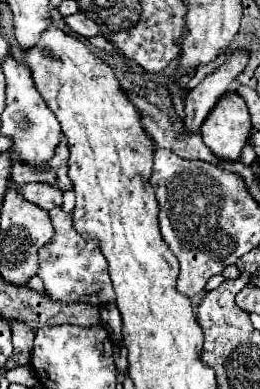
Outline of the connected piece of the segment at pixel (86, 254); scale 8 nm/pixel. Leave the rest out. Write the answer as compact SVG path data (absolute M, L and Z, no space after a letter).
M53 208L49 216L55 228L55 236L51 244L39 250L39 272L37 272L37 276L45 282L47 294L59 302L89 302L95 306L115 302L107 262L103 260L103 256L99 256L99 248L95 248L95 244L87 244L87 240L83 240L75 232L71 214L65 214L61 208Z

